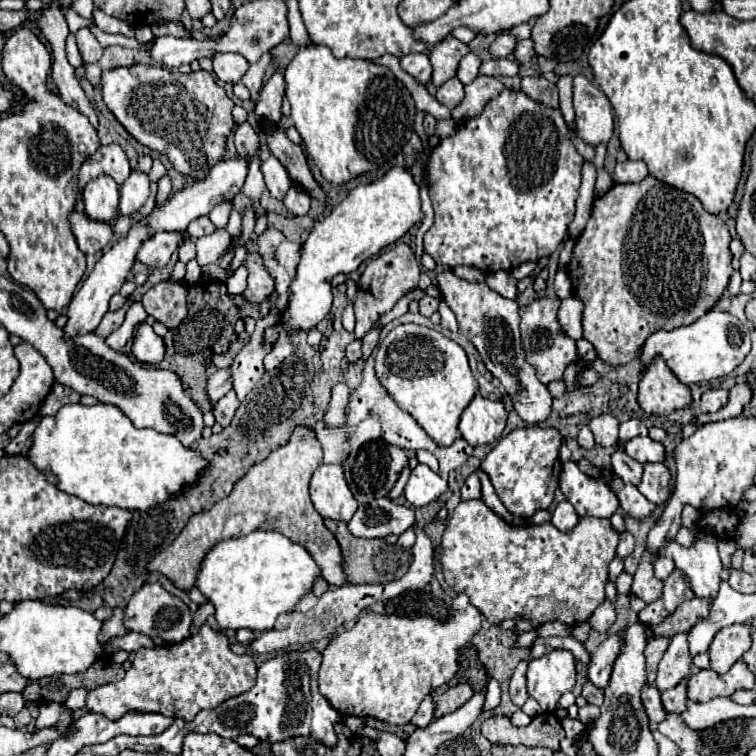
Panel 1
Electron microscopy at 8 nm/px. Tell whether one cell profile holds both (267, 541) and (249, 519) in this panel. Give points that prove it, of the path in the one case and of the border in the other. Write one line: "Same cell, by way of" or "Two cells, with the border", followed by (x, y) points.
Two cells, with the border (218, 544), (218, 542), (227, 540), (235, 535), (245, 536), (256, 530), (273, 530), (283, 534), (292, 542), (297, 542), (306, 550)

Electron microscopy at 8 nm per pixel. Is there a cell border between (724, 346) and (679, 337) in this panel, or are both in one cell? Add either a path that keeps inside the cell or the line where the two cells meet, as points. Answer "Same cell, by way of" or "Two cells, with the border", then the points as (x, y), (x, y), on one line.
Same cell, by way of (712, 349)

